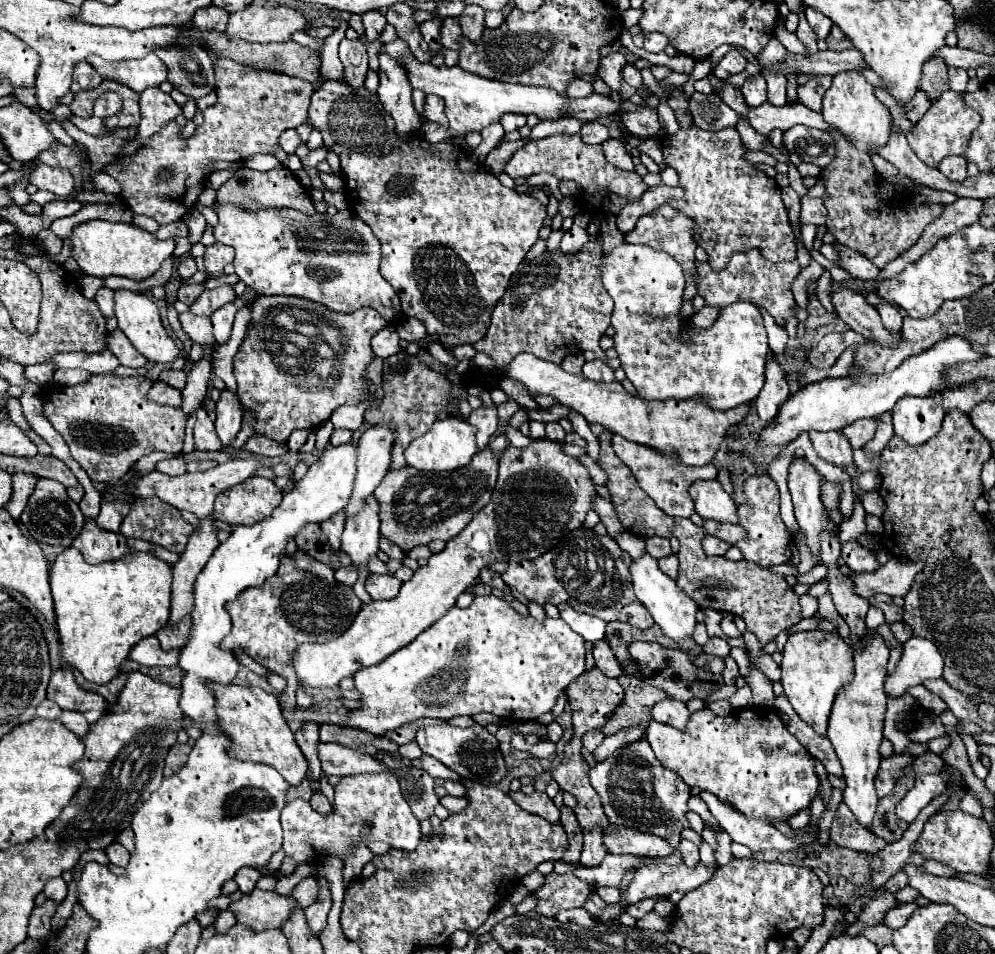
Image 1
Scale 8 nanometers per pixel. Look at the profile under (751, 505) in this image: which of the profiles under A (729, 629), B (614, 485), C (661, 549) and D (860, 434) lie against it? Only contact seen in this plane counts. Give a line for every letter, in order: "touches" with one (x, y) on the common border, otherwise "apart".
A: apart
B: touches (755, 564)
C: apart
D: apart

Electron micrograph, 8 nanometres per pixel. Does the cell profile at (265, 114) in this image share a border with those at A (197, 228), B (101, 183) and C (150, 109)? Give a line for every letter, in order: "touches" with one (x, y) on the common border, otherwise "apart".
A: touches (187, 211)
B: touches (115, 179)
C: touches (157, 132)

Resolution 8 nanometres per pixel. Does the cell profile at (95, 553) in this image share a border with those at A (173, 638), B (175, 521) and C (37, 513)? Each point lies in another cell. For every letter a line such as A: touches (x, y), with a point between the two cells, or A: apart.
A: apart
B: touches (124, 535)
C: touches (78, 533)

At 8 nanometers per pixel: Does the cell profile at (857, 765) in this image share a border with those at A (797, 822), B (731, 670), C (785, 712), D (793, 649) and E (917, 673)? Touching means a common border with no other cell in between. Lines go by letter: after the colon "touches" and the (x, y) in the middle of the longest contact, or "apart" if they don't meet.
A: apart
B: apart
C: touches (836, 754)
D: touches (839, 690)
E: touches (883, 685)

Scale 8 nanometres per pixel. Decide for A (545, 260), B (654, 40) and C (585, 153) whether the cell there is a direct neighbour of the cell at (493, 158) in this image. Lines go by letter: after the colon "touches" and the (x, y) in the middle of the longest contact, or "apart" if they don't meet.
A: apart
B: apart
C: touches (513, 153)

